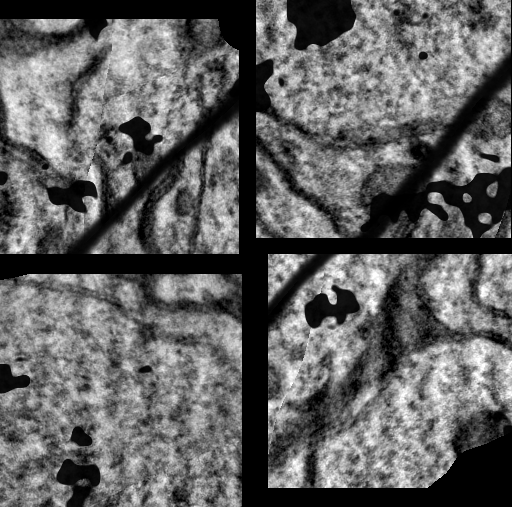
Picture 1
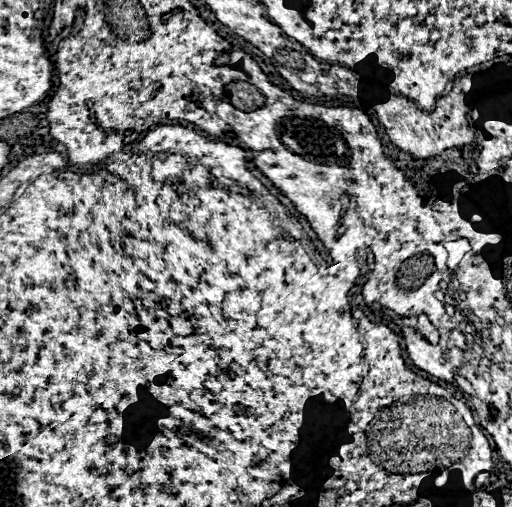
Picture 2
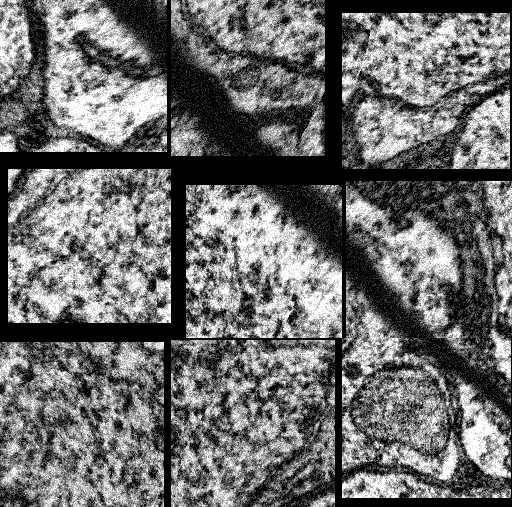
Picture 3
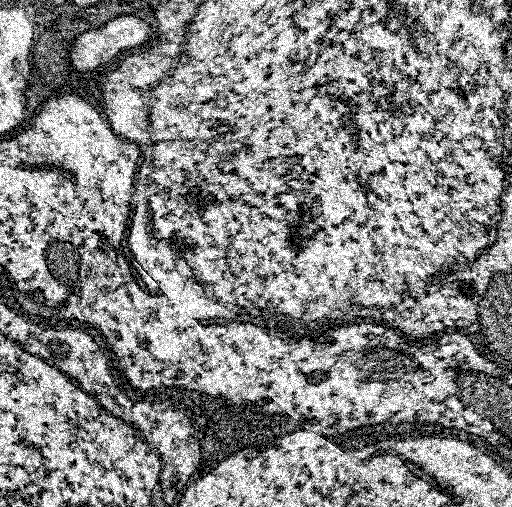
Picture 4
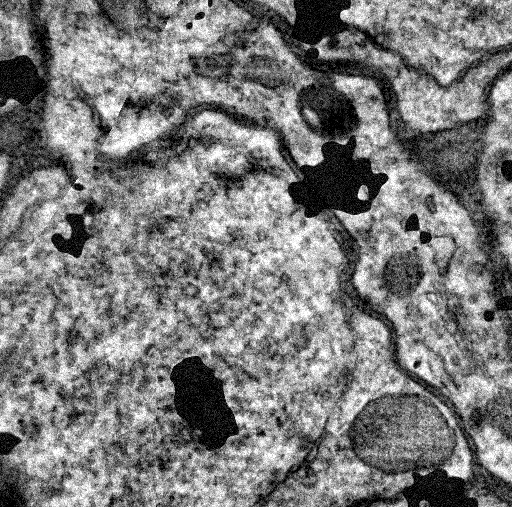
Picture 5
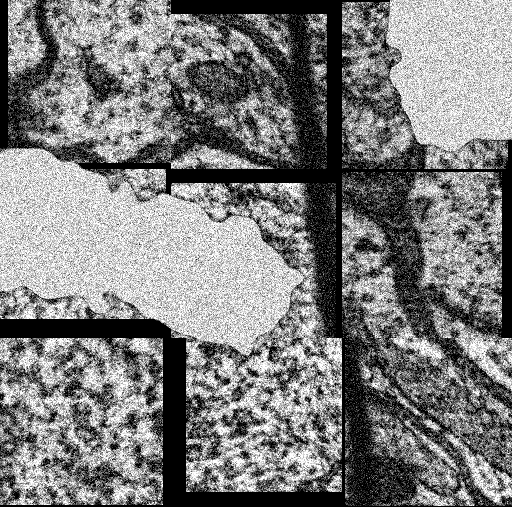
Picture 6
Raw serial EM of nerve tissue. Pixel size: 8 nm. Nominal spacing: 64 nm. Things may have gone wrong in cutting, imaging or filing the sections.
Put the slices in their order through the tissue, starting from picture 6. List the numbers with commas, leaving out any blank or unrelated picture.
6, 4, 1, 3, 5, 2

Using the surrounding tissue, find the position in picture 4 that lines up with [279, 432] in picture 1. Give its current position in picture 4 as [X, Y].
[414, 425]

